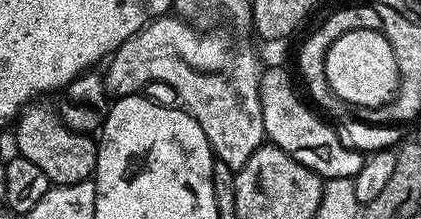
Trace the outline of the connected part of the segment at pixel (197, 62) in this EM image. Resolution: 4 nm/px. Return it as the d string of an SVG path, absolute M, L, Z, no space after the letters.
M176 17L154 19L142 31L123 41L123 45L119 45L119 49L113 52L107 63L109 68L103 71L105 89L113 97L136 95L144 92L145 86L151 81L167 81L167 85L175 88L178 100L189 114L195 117L195 121L199 121L199 125L203 125L203 133L207 133L207 141L215 158L223 161L223 165L239 169L247 165L251 153L258 151L266 142L263 105L259 99L263 63L257 60L256 53L247 44L235 43L228 37L231 38L217 29L199 34L198 28Z

